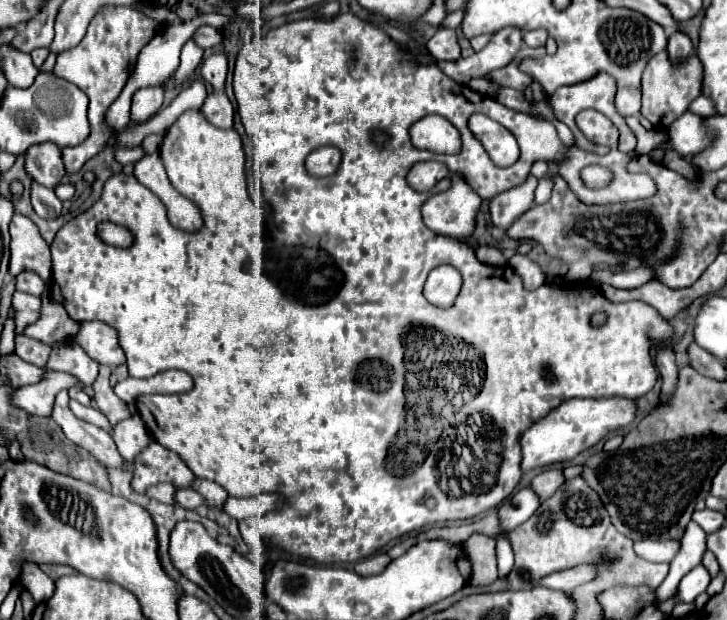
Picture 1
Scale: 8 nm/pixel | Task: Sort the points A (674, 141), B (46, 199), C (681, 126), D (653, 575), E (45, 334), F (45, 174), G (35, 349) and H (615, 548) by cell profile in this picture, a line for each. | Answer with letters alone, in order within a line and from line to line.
A C
B
D H
E
F
G

